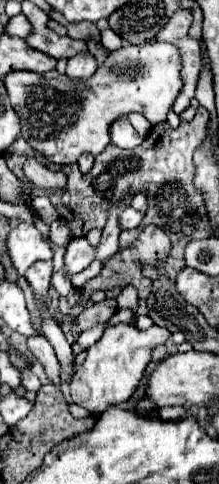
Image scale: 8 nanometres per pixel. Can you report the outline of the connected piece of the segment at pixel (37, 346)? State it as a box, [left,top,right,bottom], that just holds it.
[28,332,60,386]

